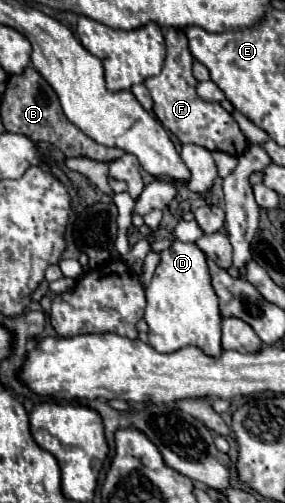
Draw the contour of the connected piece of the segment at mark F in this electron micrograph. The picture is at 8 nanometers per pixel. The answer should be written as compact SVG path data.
M165 27L165 43L167 43L167 57L163 69L157 77L145 81L149 95L153 99L153 113L161 121L161 125L181 143L193 143L205 147L209 151L225 151L229 155L241 155L247 149L247 139L241 133L237 121L219 105L203 101L197 95L197 81L191 73L193 55L187 45L187 35L183 29Z

